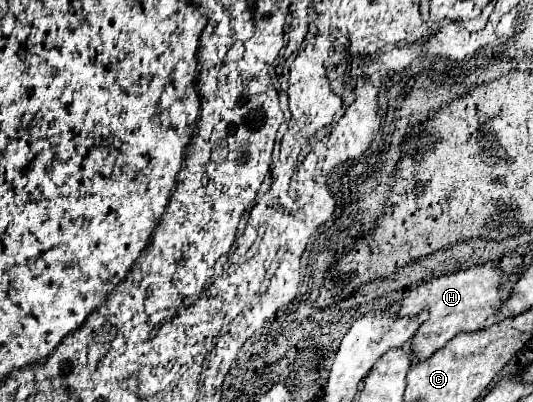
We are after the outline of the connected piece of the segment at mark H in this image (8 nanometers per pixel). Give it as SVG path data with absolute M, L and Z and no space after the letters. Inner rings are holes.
M483 264L477 268L453 272L431 282L425 282L411 290L399 306L397 316L419 316L423 310L429 310L429 320L425 320L415 336L411 338L411 356L417 362L425 362L435 350L443 348L451 338L461 332L477 332L485 328L485 320L499 308L501 300L505 298L499 290L503 272L497 270L493 264Z

